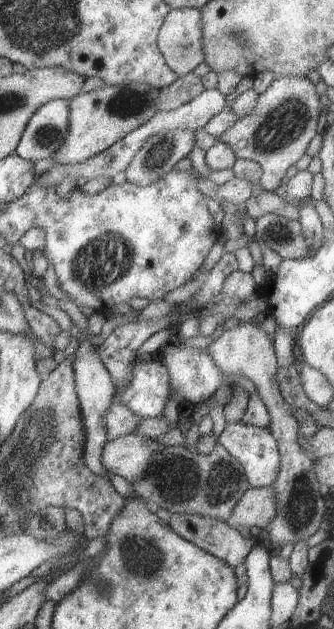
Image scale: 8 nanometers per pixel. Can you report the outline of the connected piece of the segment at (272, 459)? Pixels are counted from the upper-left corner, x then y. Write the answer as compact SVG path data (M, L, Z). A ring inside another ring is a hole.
M242 421L225 424L225 429L218 436L218 442L236 458L238 464L244 467L246 476L252 487L267 487L273 484L281 471L281 456L279 448L269 427L252 427Z

